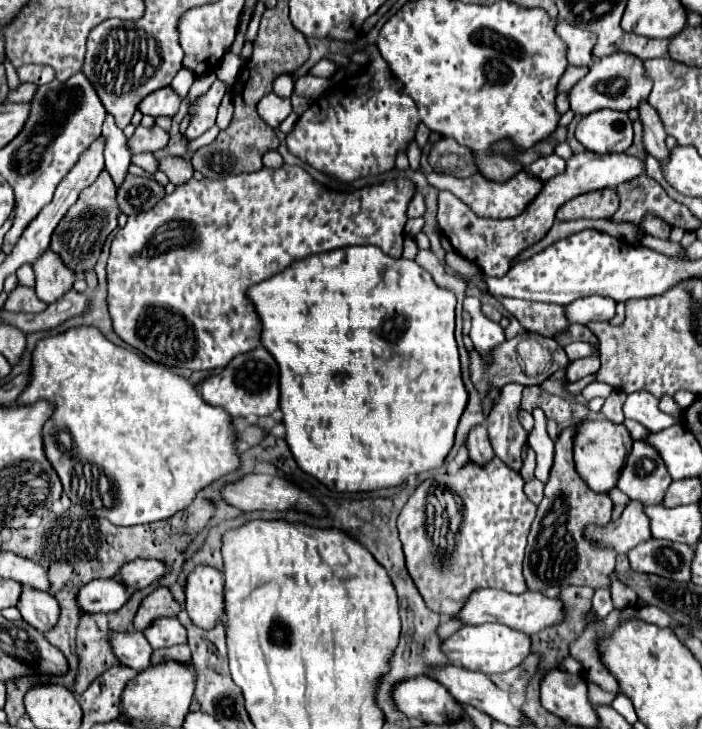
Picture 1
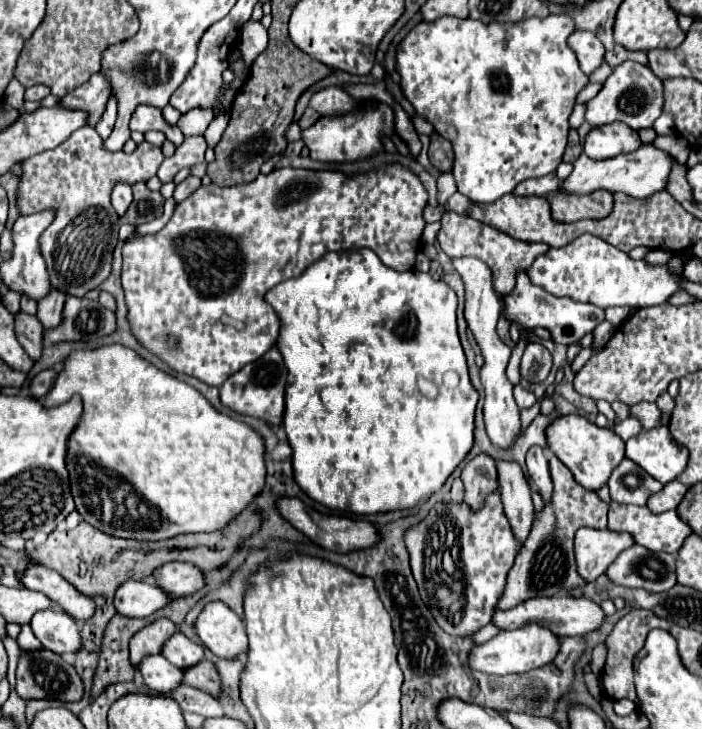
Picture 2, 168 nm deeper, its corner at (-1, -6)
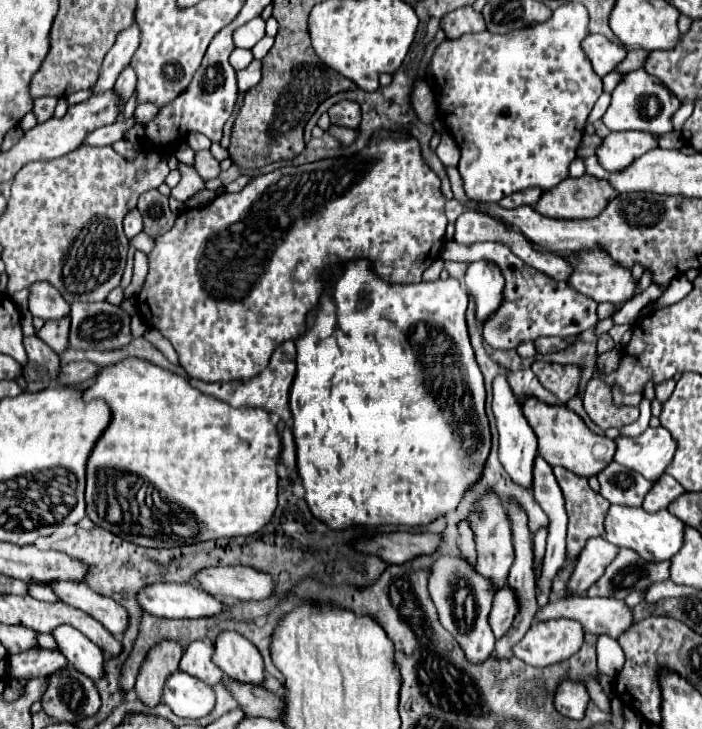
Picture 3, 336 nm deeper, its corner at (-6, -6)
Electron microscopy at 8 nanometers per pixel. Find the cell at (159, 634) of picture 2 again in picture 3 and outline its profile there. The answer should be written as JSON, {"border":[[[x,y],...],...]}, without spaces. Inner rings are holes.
{"border":[[[162,640],[150,648],[136,678],[136,692],[144,704],[156,706],[162,702],[162,686],[166,678],[178,670],[182,652],[182,646],[172,640]]]}

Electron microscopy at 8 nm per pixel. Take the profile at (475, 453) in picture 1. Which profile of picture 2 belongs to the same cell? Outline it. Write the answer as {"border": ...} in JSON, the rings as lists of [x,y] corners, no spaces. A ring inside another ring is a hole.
{"border":[[[479,454],[473,462],[467,462],[461,474],[465,486],[465,504],[477,512],[485,504],[485,498],[497,490],[497,468],[493,458]]]}

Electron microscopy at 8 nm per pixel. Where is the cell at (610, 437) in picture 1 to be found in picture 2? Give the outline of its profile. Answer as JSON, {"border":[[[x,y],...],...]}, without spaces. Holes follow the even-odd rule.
{"border":[[[567,414],[555,418],[545,428],[545,438],[547,448],[571,470],[575,480],[589,490],[605,486],[605,482],[609,480],[609,472],[613,472],[613,468],[625,456],[625,442],[617,438],[617,434],[613,434],[611,428],[599,428],[581,414]]]}

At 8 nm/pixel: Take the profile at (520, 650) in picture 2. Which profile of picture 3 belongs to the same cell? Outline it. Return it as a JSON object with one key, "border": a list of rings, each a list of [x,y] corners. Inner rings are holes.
{"border":[[[574,620],[534,622],[526,636],[514,646],[514,656],[530,666],[552,666],[568,660],[582,646],[584,632]]]}

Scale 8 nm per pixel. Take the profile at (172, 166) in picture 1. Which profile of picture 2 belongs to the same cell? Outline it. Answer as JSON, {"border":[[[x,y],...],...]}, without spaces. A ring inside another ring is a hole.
{"border":[[[189,176],[187,180],[183,180],[183,182],[177,184],[177,188],[175,188],[175,194],[173,194],[175,202],[177,202],[177,204],[183,202],[183,200],[185,200],[187,196],[191,196],[199,186],[201,186],[201,178],[197,178],[197,176]]]}

